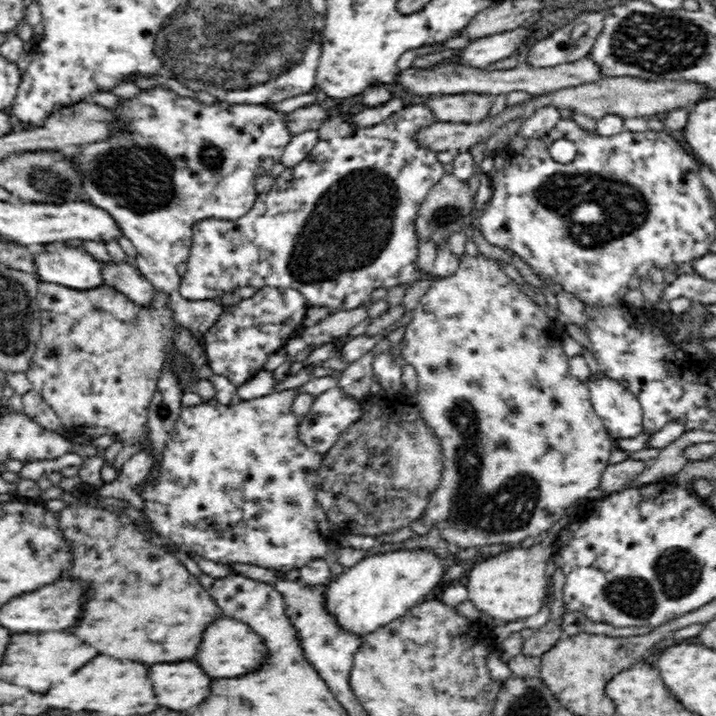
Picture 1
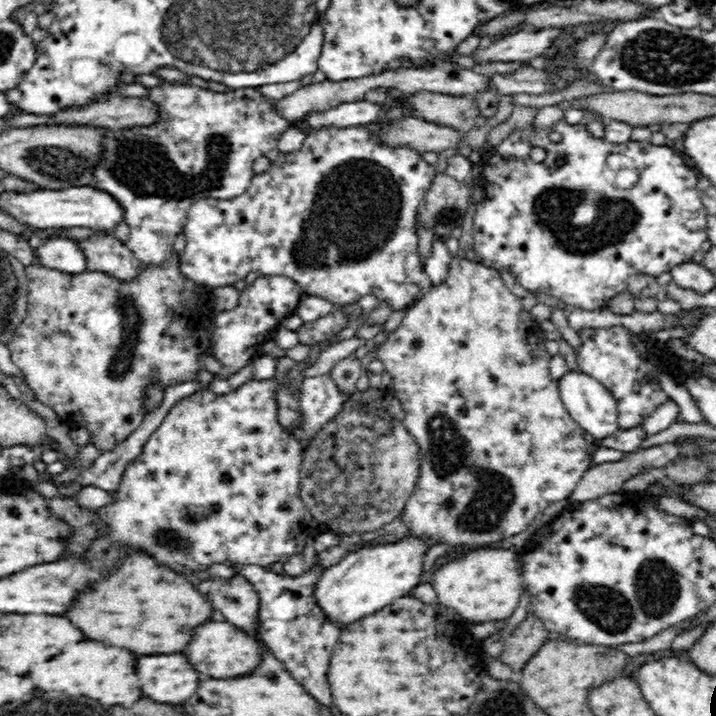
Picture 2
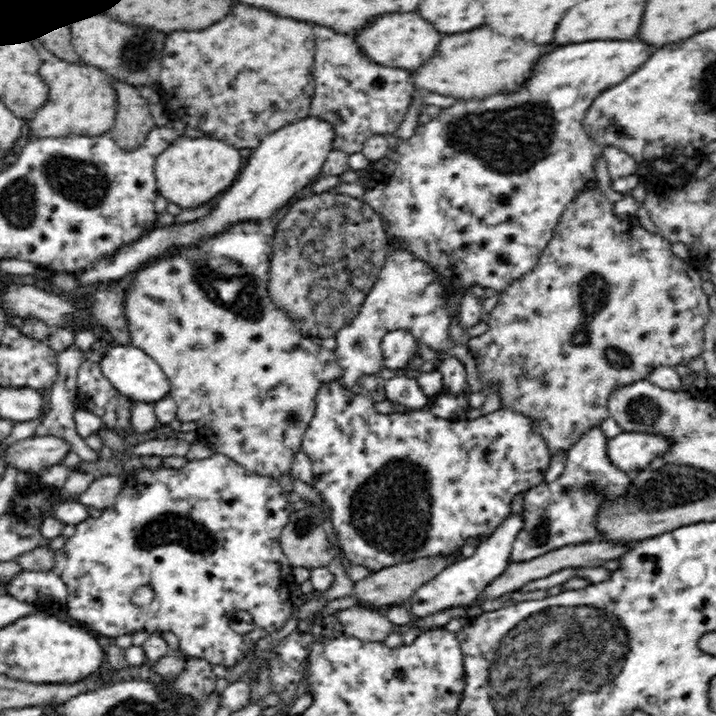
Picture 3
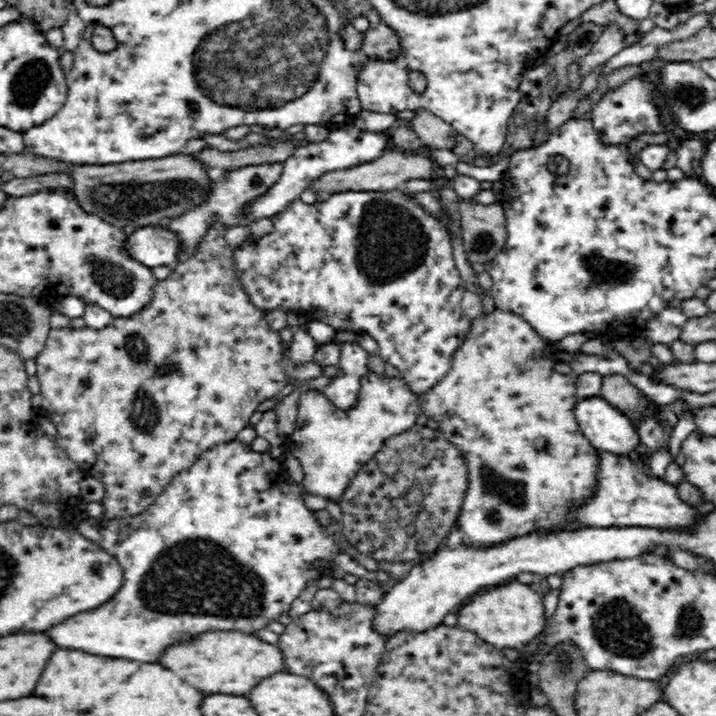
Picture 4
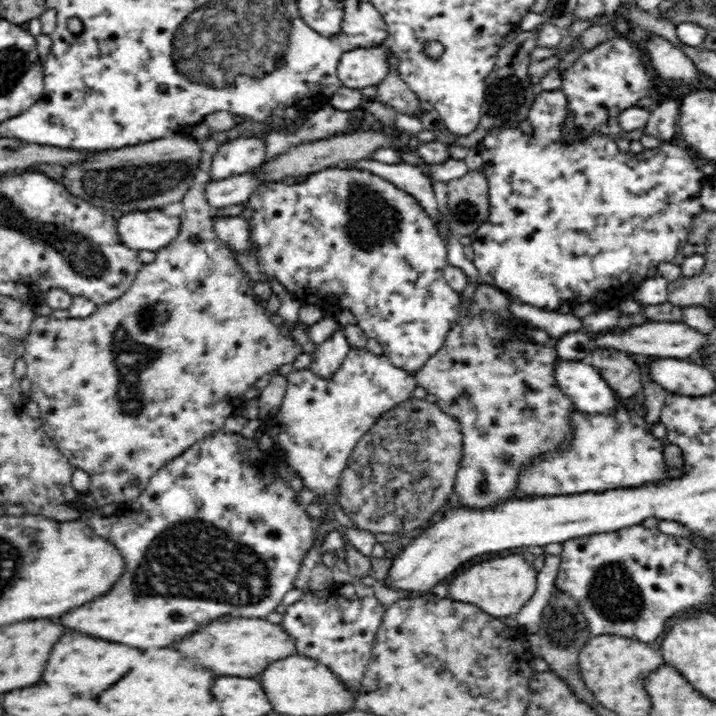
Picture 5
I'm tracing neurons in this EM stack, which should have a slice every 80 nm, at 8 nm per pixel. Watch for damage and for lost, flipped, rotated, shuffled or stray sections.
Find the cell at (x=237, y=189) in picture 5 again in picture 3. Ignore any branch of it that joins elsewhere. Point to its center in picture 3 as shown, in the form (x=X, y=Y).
(x=459, y=585)

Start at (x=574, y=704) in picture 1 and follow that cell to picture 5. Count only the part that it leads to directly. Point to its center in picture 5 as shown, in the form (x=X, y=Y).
(x=615, y=670)

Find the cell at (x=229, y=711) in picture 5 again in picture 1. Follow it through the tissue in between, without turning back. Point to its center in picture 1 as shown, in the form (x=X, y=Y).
(x=181, y=685)

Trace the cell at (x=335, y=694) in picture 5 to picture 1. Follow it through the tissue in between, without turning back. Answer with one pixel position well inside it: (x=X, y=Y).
(x=229, y=648)

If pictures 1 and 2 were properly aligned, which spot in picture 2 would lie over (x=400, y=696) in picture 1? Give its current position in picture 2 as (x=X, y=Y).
(x=369, y=691)

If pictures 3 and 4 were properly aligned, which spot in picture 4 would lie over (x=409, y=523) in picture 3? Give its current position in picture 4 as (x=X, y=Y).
(x=375, y=224)

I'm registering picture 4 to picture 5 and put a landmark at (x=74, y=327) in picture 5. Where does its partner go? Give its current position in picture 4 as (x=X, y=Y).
(x=90, y=341)

